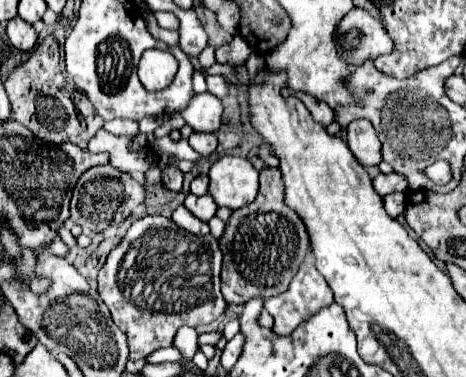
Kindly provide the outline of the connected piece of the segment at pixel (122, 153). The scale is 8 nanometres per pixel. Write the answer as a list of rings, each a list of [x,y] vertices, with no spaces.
[[[99,130],[89,142],[91,152],[107,152],[113,160],[113,166],[131,176],[141,176],[155,164],[155,152],[151,146],[131,150],[133,136],[115,136],[105,130]]]

